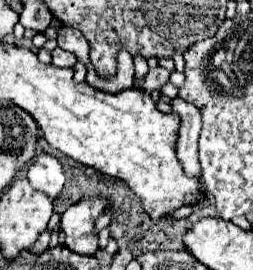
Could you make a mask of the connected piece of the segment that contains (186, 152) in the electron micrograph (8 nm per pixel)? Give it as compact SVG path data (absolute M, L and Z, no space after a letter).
M179 95L171 99L171 107L175 113L181 115L181 131L179 131L179 141L177 141L177 155L179 161L183 163L183 169L191 177L199 177L199 159L197 159L197 139L199 139L199 129L201 129L201 115L199 111L183 101Z

